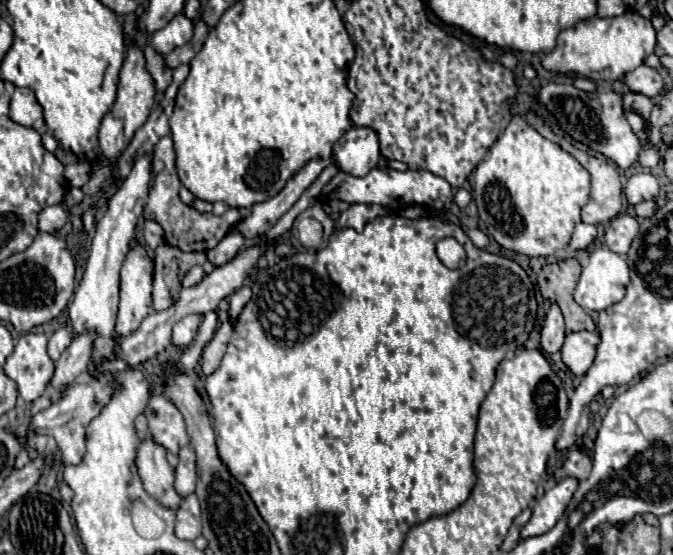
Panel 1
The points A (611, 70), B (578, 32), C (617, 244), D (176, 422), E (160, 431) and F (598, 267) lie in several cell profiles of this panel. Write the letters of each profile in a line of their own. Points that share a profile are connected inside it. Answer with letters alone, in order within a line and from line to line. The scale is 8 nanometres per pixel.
A B
C
D E
F

